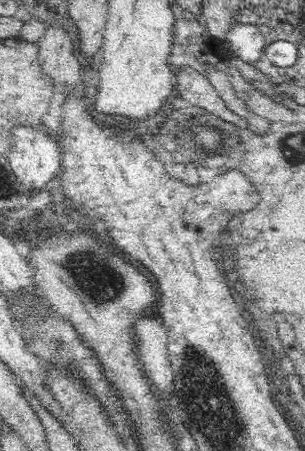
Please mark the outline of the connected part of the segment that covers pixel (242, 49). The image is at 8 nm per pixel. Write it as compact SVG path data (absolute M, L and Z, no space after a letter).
M251 23L233 24L225 40L229 41L233 54L249 64L261 59L267 48L265 38L259 32L258 26Z

